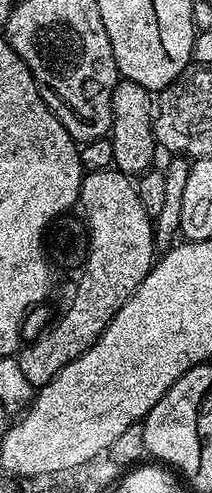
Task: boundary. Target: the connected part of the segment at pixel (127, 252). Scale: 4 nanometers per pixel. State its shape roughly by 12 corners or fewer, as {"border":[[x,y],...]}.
{"border":[[84,173],[88,252],[64,314],[18,353],[34,387],[104,334],[158,253],[136,181]]}

